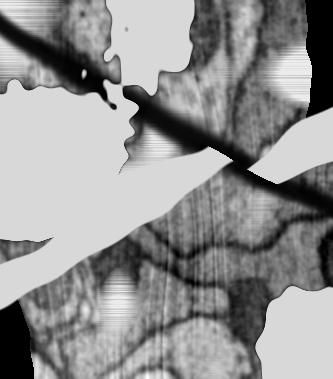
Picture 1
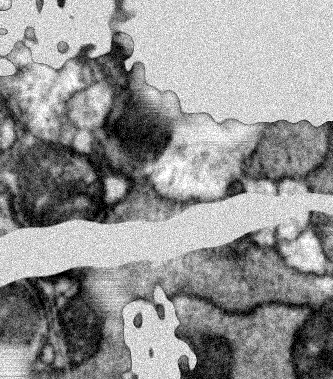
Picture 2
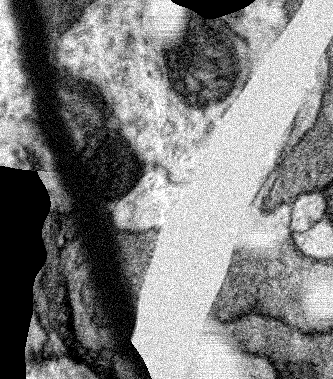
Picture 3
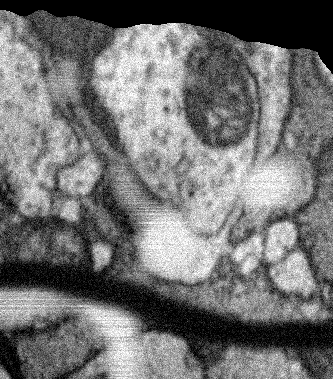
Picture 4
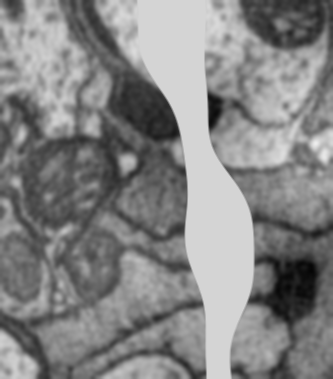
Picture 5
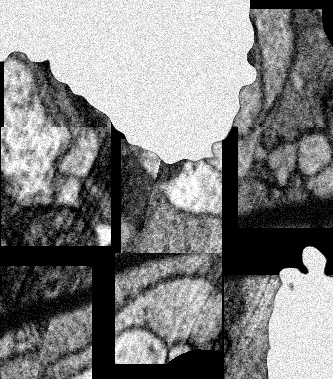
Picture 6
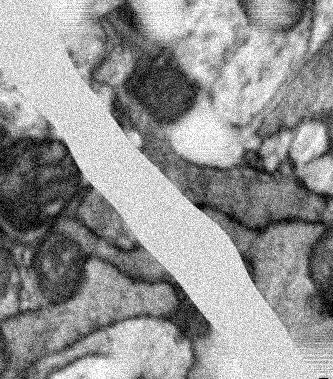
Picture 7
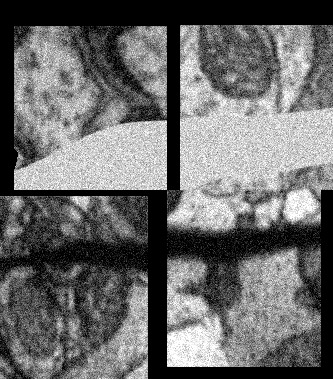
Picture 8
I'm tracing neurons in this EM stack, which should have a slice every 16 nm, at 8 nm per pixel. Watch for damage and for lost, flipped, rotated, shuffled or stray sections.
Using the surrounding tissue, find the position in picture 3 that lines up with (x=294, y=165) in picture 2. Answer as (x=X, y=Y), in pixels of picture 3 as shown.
(x=311, y=180)

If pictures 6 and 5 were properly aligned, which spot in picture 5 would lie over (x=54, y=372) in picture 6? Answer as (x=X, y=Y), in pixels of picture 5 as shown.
(x=80, y=372)

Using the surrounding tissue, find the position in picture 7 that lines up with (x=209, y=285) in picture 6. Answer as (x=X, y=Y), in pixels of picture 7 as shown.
(x=175, y=330)

